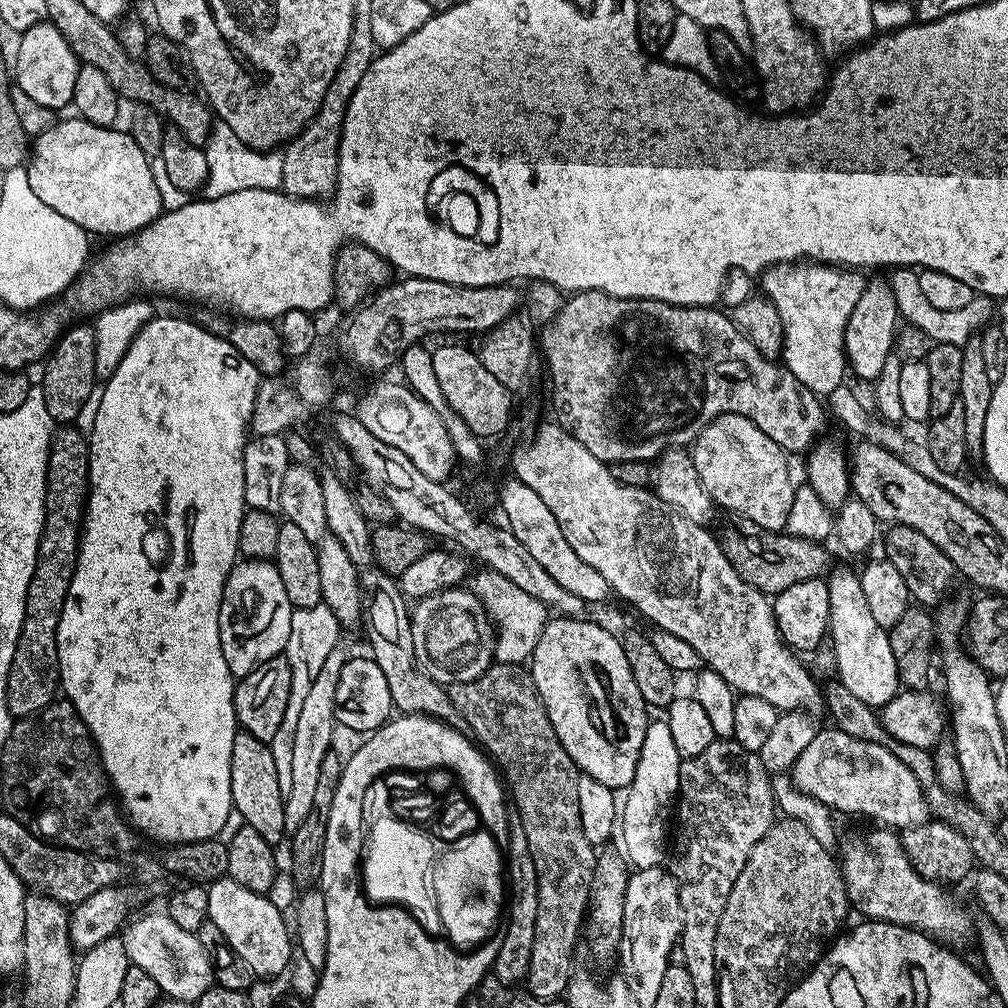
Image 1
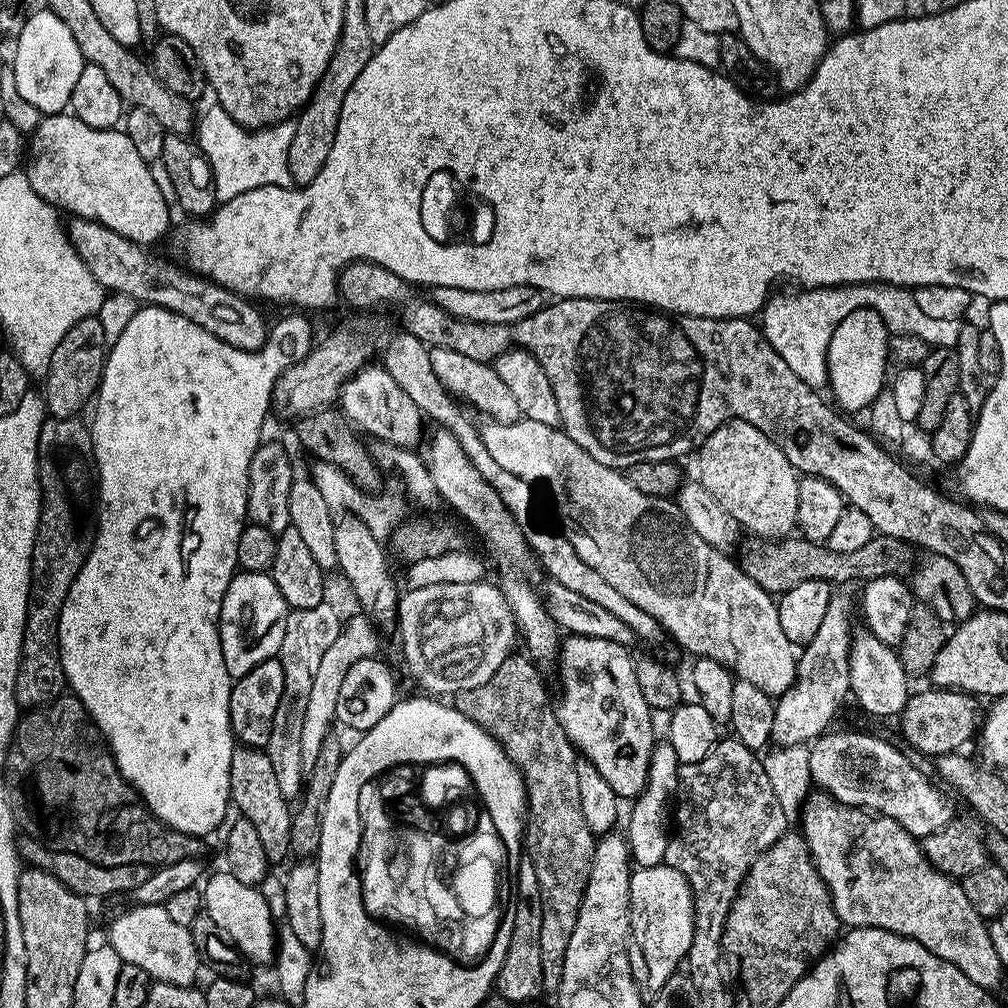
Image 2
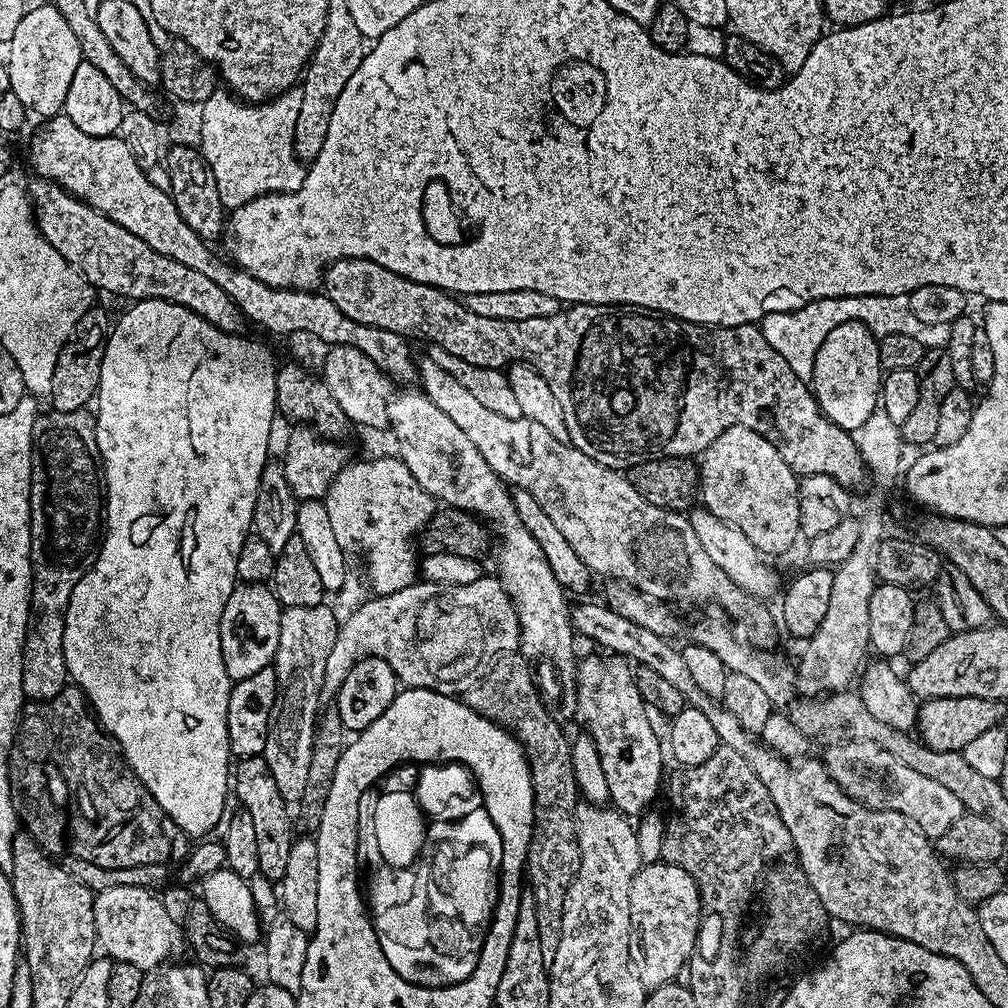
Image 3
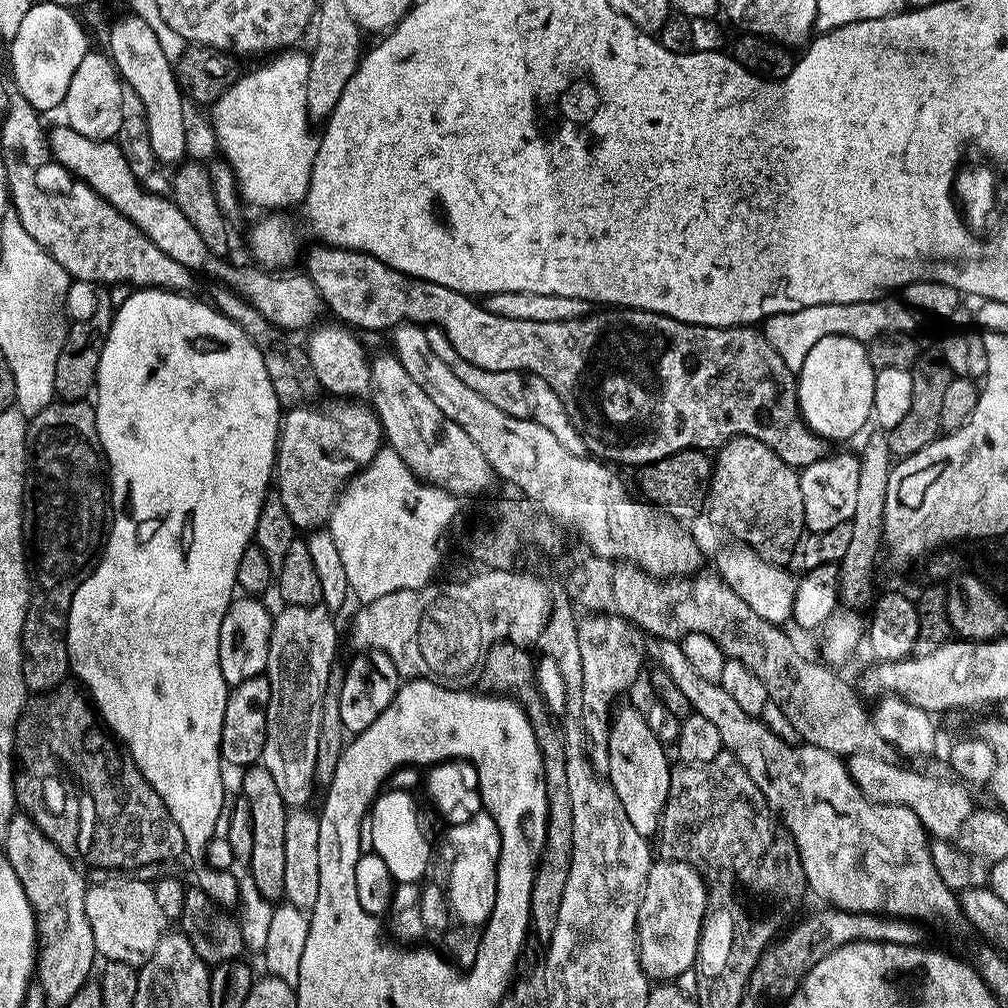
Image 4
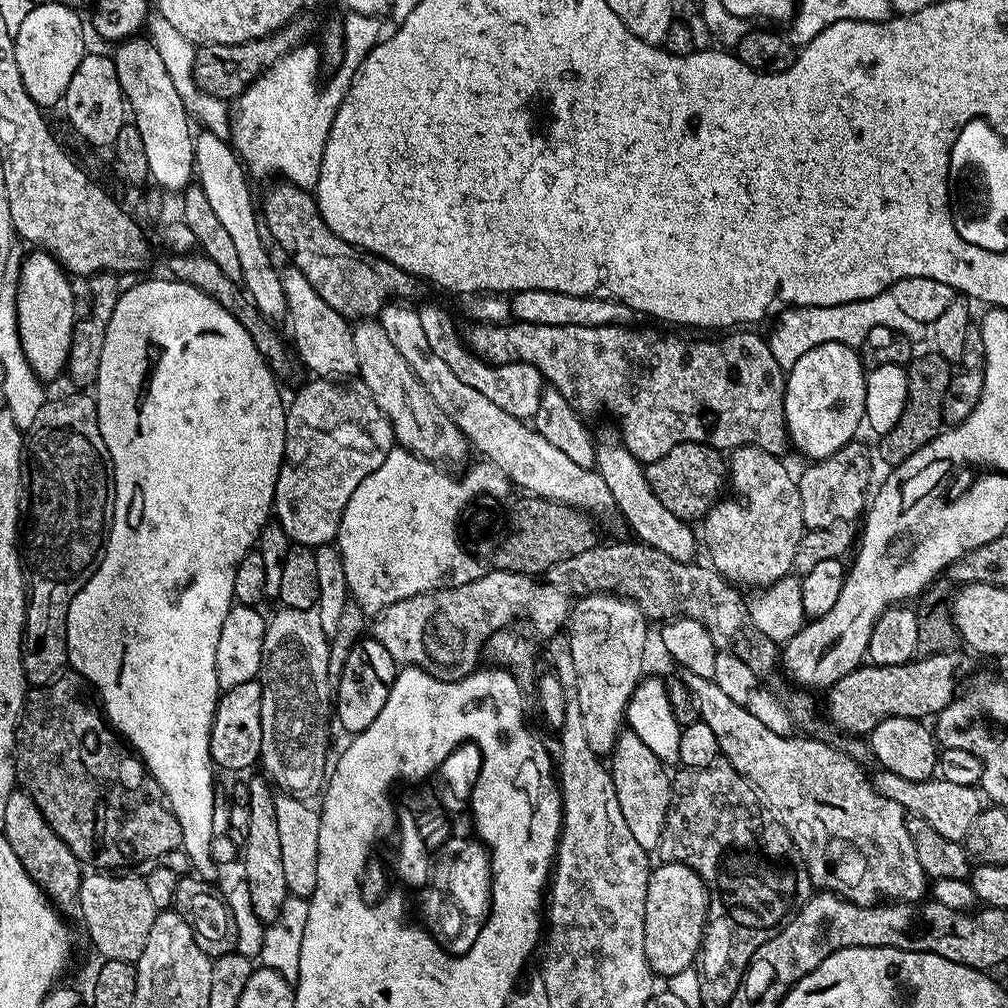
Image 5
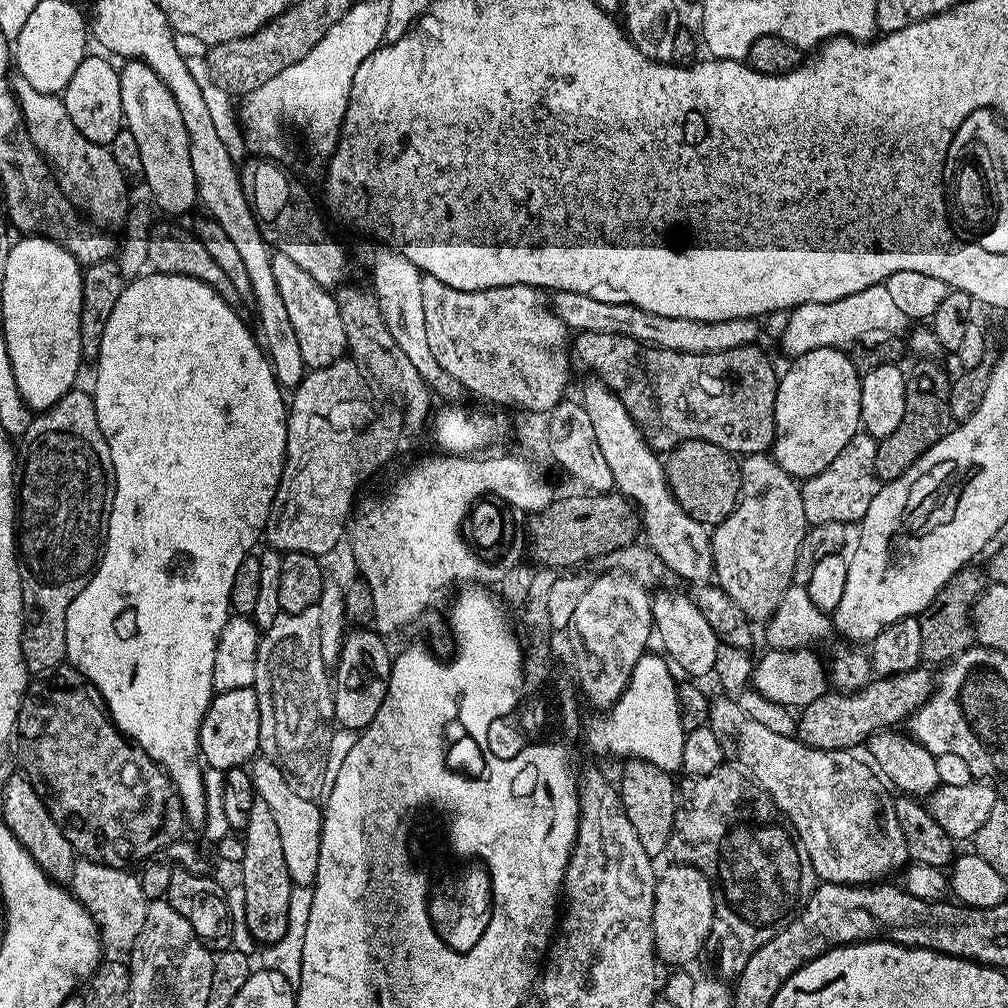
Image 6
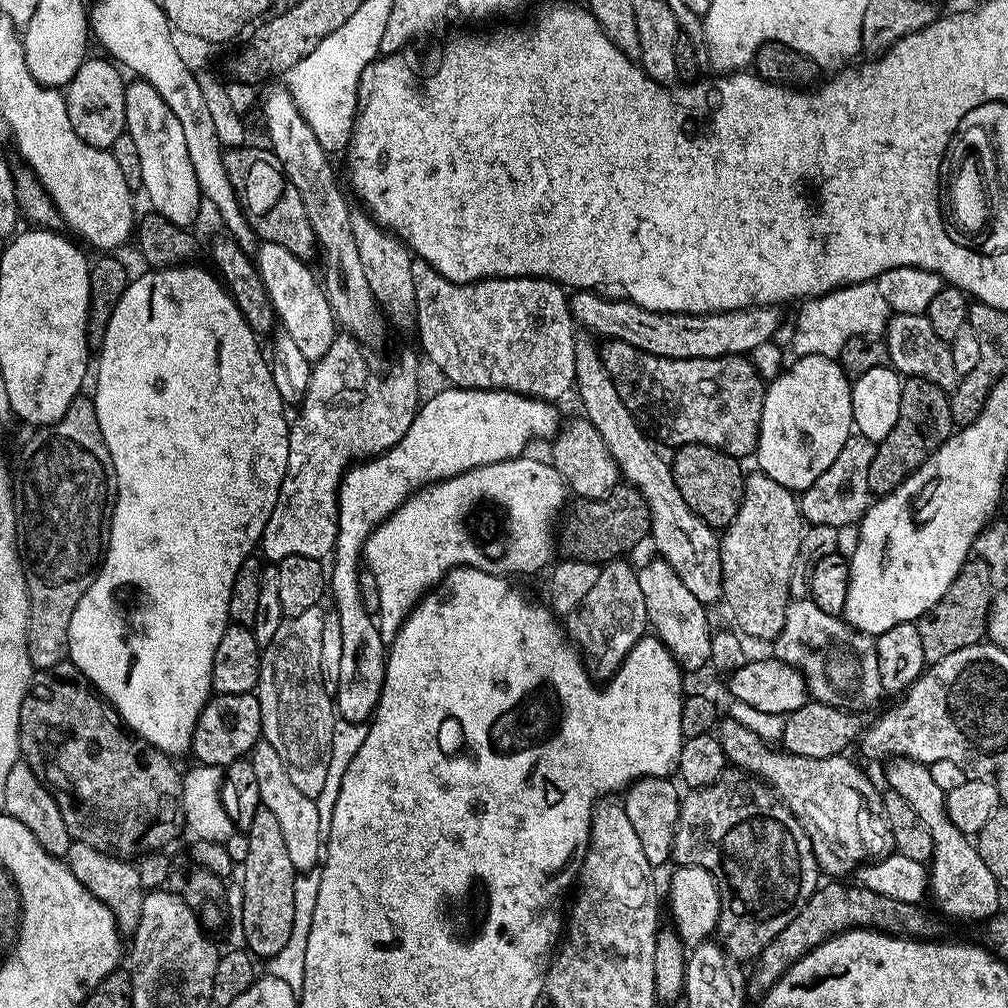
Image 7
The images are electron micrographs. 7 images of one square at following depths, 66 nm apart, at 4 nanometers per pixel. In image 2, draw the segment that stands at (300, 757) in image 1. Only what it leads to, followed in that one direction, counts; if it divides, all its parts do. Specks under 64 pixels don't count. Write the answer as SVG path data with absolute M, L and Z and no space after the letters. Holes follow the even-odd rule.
M355 614L343 621L340 626L338 638L326 649L326 654L322 654L318 662L318 671L314 673L314 683L310 686L310 698L306 698L306 710L302 716L302 734L300 735L300 745L302 746L302 766L309 770L317 761L318 750L322 747L322 742L328 736L333 735L332 724L337 723L336 703L338 702L338 690L342 690L342 682L346 679L346 673L350 671L350 666L354 662L362 662L375 657L376 652L376 632L373 621L363 614Z

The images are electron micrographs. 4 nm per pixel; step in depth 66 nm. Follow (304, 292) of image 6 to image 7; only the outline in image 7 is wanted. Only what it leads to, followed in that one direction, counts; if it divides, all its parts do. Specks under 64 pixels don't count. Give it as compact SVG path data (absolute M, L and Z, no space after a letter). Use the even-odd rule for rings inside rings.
M278 242L261 243L255 249L254 259L258 274L266 286L266 294L270 294L279 327L290 334L306 359L313 362L320 360L322 354L326 354L326 350L330 350L330 346L337 340L338 325L317 273L315 276L305 261L290 254L290 250Z

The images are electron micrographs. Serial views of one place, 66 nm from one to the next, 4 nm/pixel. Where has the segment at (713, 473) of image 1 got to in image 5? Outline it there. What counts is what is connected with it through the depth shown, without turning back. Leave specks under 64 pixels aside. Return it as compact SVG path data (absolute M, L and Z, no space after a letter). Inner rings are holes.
M746 446L745 448L735 449L730 456L730 487L732 492L740 500L725 500L721 499L712 508L710 508L708 515L702 521L704 527L704 536L702 532L702 540L708 543L708 556L711 567L715 568L725 580L731 582L736 586L745 586L744 584L760 584L760 586L772 585L776 580L787 577L793 571L792 563L794 562L794 554L798 550L798 542L804 537L805 527L804 519L802 518L802 498L800 497L800 490L794 476L788 473L788 468L784 465L785 461L779 456L770 454L761 448L754 446Z

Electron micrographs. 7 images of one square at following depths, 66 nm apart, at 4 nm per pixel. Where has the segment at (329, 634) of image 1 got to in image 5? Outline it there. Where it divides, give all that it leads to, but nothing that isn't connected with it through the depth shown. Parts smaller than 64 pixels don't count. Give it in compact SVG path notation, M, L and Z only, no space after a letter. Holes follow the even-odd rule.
M281 607L279 611L273 620L267 621L264 629L264 657L258 677L264 686L260 760L262 765L264 764L263 771L281 793L297 796L299 800L311 801L312 795L316 791L317 795L325 787L326 773L330 768L328 718L330 720L334 714L334 693L327 686L326 674L330 637L322 630L322 618L318 618L315 608L298 610Z

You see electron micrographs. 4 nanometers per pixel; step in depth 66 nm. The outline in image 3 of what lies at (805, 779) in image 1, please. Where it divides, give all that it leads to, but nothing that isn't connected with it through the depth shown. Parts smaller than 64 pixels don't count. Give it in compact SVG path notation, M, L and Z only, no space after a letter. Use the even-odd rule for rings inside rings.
M874 742L829 744L823 750L824 769L828 771L830 778L834 778L834 782L838 782L846 795L868 808L902 814L919 828L923 836L939 838L965 813L962 802L958 802L958 798L955 794L950 794L946 786L910 770L910 766L898 762L898 758L890 754L890 750L874 746Z

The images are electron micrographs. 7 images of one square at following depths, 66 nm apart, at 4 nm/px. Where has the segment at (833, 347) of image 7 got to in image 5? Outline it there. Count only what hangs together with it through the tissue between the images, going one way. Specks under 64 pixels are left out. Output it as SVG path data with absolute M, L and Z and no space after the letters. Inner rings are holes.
M891 292L880 293L874 298L855 300L850 303L839 303L838 306L787 308L777 315L771 334L768 334L768 345L780 368L792 368L798 358L814 346L828 341L850 345L858 348L863 344L866 334L875 326L890 326L906 334L914 344L920 344L930 334L929 325L915 321L898 307Z

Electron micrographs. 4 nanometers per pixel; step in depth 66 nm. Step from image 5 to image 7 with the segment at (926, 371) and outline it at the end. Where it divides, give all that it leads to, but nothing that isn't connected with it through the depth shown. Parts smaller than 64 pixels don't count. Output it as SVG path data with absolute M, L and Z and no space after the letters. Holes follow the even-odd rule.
M909 376L903 381L902 410L898 410L898 422L894 422L894 430L886 434L884 440L876 444L874 462L870 462L870 478L868 490L873 497L879 498L890 494L904 481L938 446L948 441L954 431L950 414L950 396L945 389L926 378Z

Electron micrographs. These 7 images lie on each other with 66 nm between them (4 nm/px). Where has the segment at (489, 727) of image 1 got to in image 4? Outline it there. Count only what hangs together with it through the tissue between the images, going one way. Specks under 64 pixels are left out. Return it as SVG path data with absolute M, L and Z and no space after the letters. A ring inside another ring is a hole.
M511 642L494 644L488 652L484 663L483 683L488 683L493 693L503 694L517 701L532 724L536 741L540 747L544 763L544 781L546 782L546 798L548 799L548 833L544 839L544 847L535 867L536 877L532 883L532 894L528 905L532 911L530 921L534 936L541 942L551 940L554 926L558 926L558 906L562 906L562 890L566 890L566 874L570 874L570 858L572 857L572 811L570 810L570 786L566 782L566 750L561 729L552 725L548 717L548 708L540 697L540 692L532 683L536 680L536 668L532 665L532 656L527 647Z

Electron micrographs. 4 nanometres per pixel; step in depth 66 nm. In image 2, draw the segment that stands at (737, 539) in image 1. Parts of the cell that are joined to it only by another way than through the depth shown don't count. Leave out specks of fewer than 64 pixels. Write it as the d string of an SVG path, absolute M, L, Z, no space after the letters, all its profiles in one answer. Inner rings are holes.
M874 534L870 538L870 542L866 542L866 546L854 550L850 554L838 554L832 552L823 543L815 540L806 540L803 538L781 538L778 540L762 540L759 538L748 538L739 545L738 563L740 569L749 576L758 586L762 586L762 590L773 594L783 594L794 590L794 586L798 586L801 582L810 582L811 580L827 580L836 586L844 586L847 580L860 580L859 582L867 582L874 578L882 578L883 576L903 577L905 574L911 573L914 567L914 556L912 560L913 545L907 544L905 540L899 540L893 536L881 536Z

